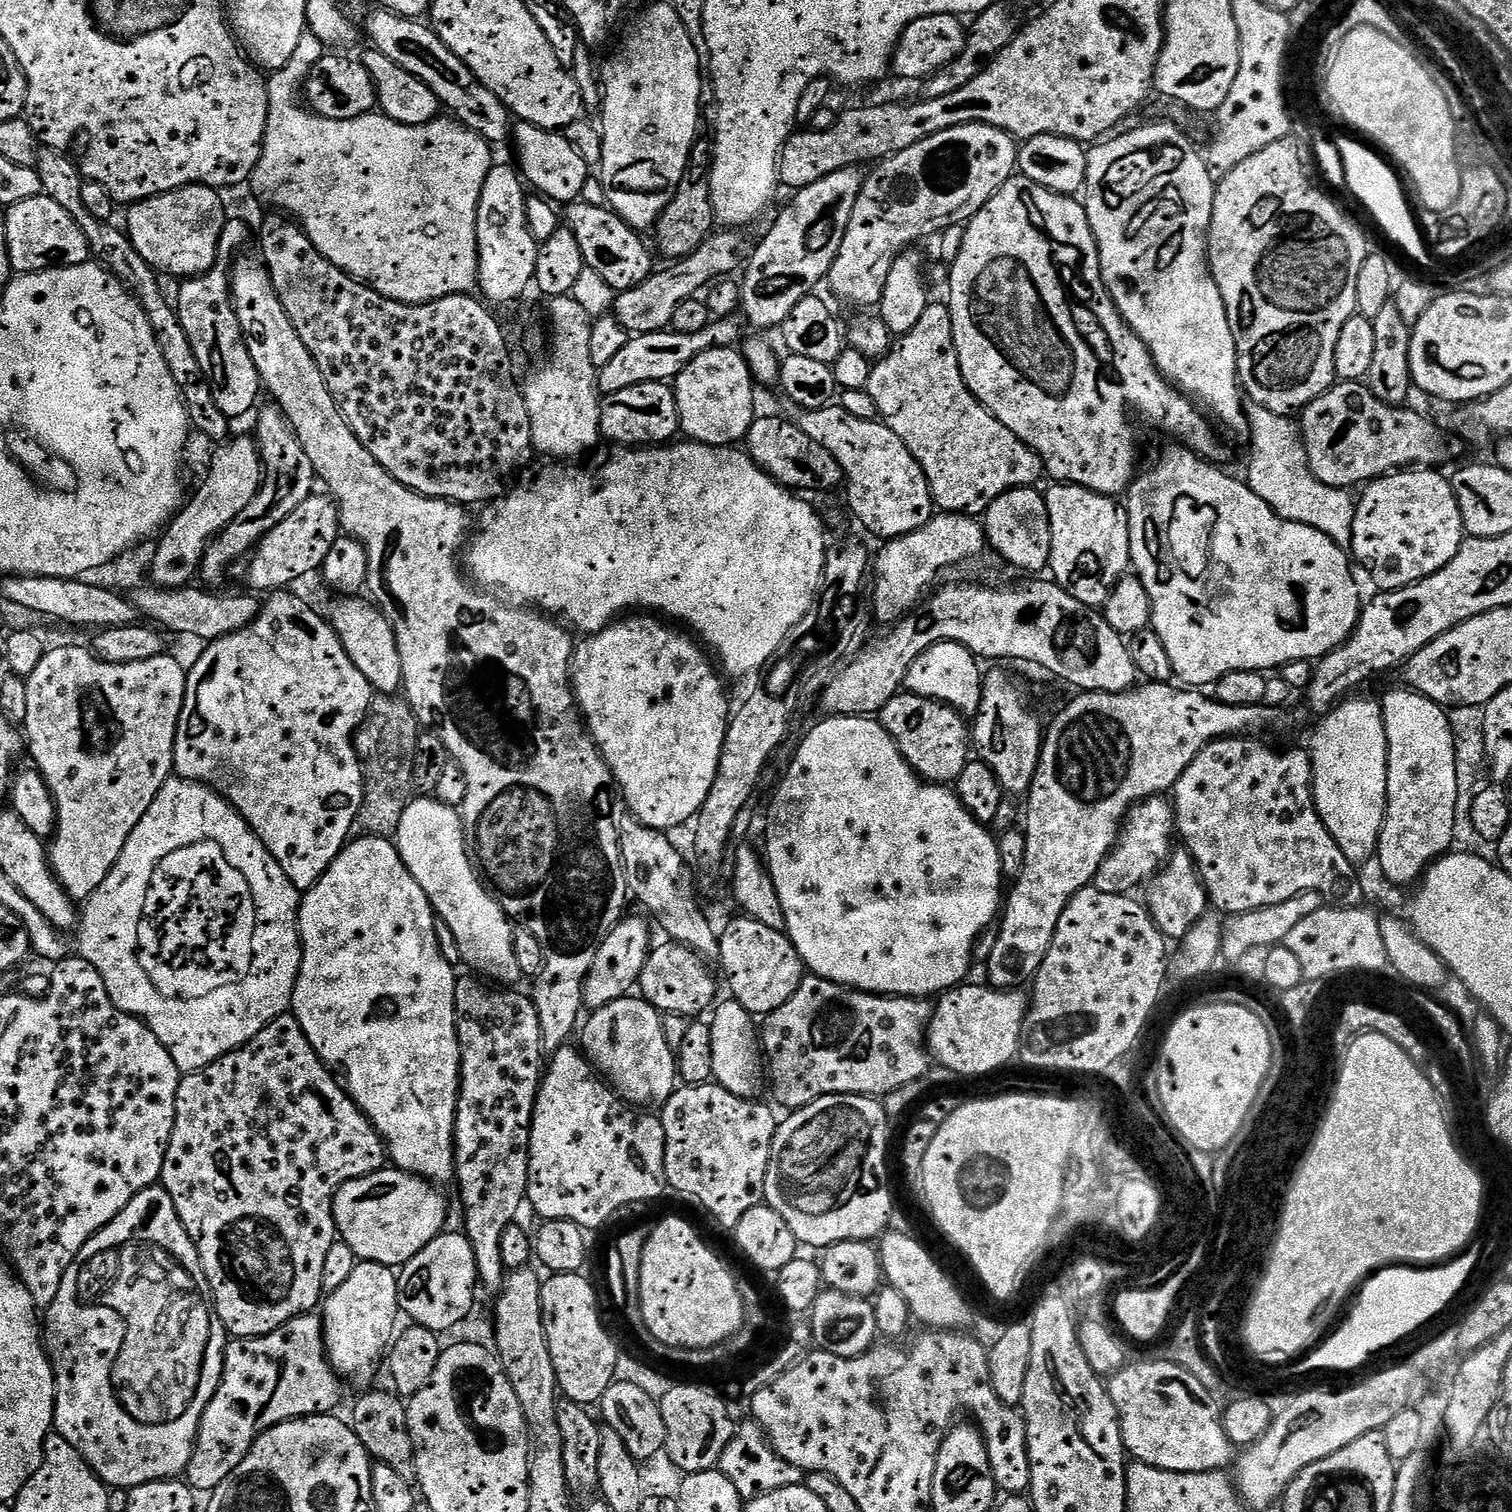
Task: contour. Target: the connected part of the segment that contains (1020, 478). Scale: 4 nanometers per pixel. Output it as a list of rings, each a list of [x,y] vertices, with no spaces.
[[[929,303],[918,318],[918,326],[903,333],[890,351],[872,364],[867,392],[874,402],[879,419],[888,425],[920,463],[932,491],[932,503],[945,512],[971,513],[971,508],[987,506],[1010,488],[1035,485],[1042,476],[1040,457],[1023,444],[998,418],[994,418],[974,398],[958,366],[958,354],[952,345],[952,319],[947,303]]]

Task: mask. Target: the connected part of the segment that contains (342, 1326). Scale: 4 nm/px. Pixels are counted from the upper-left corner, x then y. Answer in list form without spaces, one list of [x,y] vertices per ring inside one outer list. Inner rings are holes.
[[[367,1262],[357,1263],[354,1271],[350,1274],[350,1278],[346,1278],[346,1282],[342,1282],[342,1286],[338,1286],[338,1290],[327,1293],[326,1299],[323,1301],[322,1309],[322,1327],[324,1329],[324,1351],[328,1354],[328,1360],[332,1364],[332,1371],[336,1373],[341,1381],[349,1380],[352,1384],[364,1384],[360,1386],[368,1386],[372,1379],[376,1376],[376,1367],[381,1367],[382,1357],[385,1355],[386,1349],[390,1344],[390,1337],[393,1335],[392,1327],[396,1324],[396,1316],[398,1317],[398,1309],[396,1307],[396,1277],[397,1273],[393,1269],[388,1268],[385,1264],[370,1264]]]

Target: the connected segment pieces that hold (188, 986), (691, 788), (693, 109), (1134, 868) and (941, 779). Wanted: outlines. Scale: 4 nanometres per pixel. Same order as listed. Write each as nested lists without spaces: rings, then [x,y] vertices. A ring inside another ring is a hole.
[[[171,776],[155,795],[149,809],[143,814],[142,822],[138,822],[138,826],[134,826],[134,830],[126,838],[126,846],[122,846],[122,854],[110,870],[106,882],[102,882],[102,886],[94,890],[89,900],[83,901],[82,911],[79,913],[78,923],[74,929],[77,948],[75,951],[81,960],[90,962],[90,966],[94,966],[98,974],[102,974],[106,994],[110,994],[113,1006],[131,1016],[139,1016],[154,1034],[154,1038],[162,1042],[162,1046],[166,1048],[166,1054],[170,1054],[178,1071],[182,1074],[197,1072],[210,1066],[210,1062],[222,1058],[227,1052],[241,1048],[246,1042],[254,1039],[274,1018],[285,1015],[289,1011],[292,991],[296,985],[298,970],[302,962],[300,930],[296,925],[300,915],[301,899],[301,889],[296,888],[294,882],[290,882],[290,878],[286,878],[286,870],[278,866],[274,854],[266,850],[262,838],[254,834],[252,827],[242,818],[242,814],[238,814],[234,805],[229,804],[227,800],[204,784],[195,784],[193,780]],[[251,936],[252,952],[247,948],[248,939]],[[136,952],[140,955],[140,962],[136,958]],[[231,952],[233,958],[236,959],[233,964],[219,964],[216,961],[216,959],[226,959]]]
[[[652,614],[625,615],[608,624],[600,632],[593,632],[581,640],[584,641],[581,644],[579,641],[575,645],[570,661],[572,695],[576,698],[576,706],[580,710],[589,736],[596,743],[596,749],[600,751],[600,757],[608,763],[608,769],[612,772],[612,780],[615,783],[620,783],[620,792],[624,795],[625,802],[628,803],[627,811],[648,828],[669,830],[668,828],[676,828],[679,824],[686,823],[687,820],[689,823],[702,806],[702,802],[706,802],[706,794],[710,794],[710,786],[714,782],[718,770],[722,742],[730,719],[730,704],[728,708],[728,696],[724,693],[723,682],[725,683],[725,681],[718,675],[717,669],[714,667],[713,661],[706,655],[705,649],[691,635],[685,634],[679,627],[669,626],[663,619]]]
[[[660,2],[660,4],[650,5],[629,26],[628,33],[621,38],[620,45],[616,48],[616,53],[605,62],[604,68],[602,64],[599,69],[598,80],[602,85],[602,103],[598,109],[598,115],[600,115],[598,127],[602,138],[602,158],[598,165],[598,175],[602,182],[602,190],[604,191],[607,207],[611,208],[613,212],[617,212],[634,229],[645,230],[644,228],[651,229],[653,227],[665,205],[668,204],[670,199],[668,191],[675,189],[689,171],[688,159],[692,156],[692,143],[696,140],[696,127],[700,124],[700,60],[702,64],[701,49],[694,46],[686,26],[682,26],[682,18],[678,18],[678,14],[674,14],[674,10],[668,3]]]
[[[1149,798],[1133,804],[1123,821],[1114,847],[1096,871],[1095,887],[1106,894],[1131,893],[1135,884],[1142,884],[1165,863],[1164,854],[1172,836],[1174,840],[1174,812],[1167,799]]]
[[[904,690],[886,702],[878,719],[920,779],[947,785],[954,782],[968,765],[970,728],[965,717],[949,704]]]

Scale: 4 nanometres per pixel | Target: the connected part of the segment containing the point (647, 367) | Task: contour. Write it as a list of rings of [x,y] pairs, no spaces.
[[[716,318],[704,325],[703,328],[692,334],[682,334],[671,330],[645,330],[633,335],[598,370],[598,388],[601,393],[617,392],[634,387],[642,382],[671,381],[676,375],[686,367],[698,354],[702,354],[711,348],[731,348],[741,339],[740,328],[732,321],[732,318]]]

